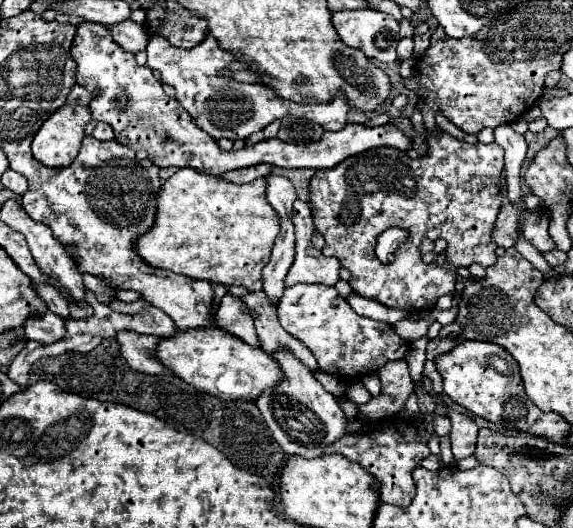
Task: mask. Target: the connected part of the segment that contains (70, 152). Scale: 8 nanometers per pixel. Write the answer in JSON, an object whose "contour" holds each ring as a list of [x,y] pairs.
{"contour":[[[63,105],[35,133],[31,143],[33,159],[45,167],[69,167],[81,149],[83,129],[91,121],[89,107]]]}

